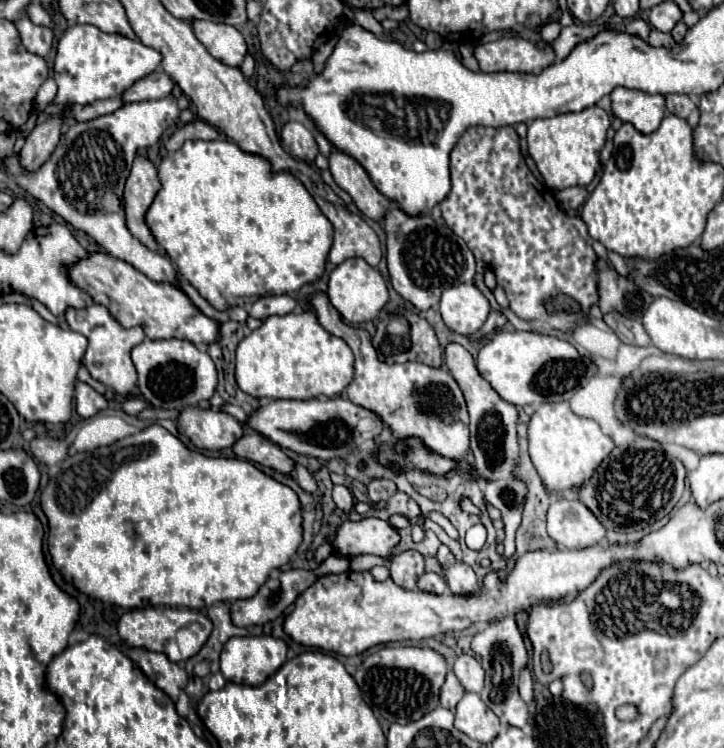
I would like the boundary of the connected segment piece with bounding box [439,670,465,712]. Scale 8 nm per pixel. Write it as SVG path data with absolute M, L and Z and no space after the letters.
M449 670L447 680L445 680L443 688L441 688L441 696L439 696L441 706L453 712L453 710L455 710L455 704L457 704L457 702L463 698L463 694L465 694L465 688L459 684L457 676L455 676L455 674Z

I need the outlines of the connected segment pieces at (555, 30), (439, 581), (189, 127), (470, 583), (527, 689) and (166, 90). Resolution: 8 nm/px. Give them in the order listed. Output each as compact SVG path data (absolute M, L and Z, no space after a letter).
M549 21L541 27L540 34L542 39L549 43L553 42L561 31L561 24L558 21Z
M423 574L419 580L417 580L417 588L421 592L431 592L431 594L445 594L447 592L447 584L441 576L437 574Z
M193 120L185 126L181 126L167 142L165 142L165 148L169 152L177 152L185 140L215 140L219 138L219 132L215 126L203 122L203 120Z
M447 546L439 548L437 560L445 568L445 576L447 576L447 584L449 584L451 594L455 594L455 596L471 596L471 594L479 592L475 572L467 564L457 562Z
M527 666L523 668L523 672L519 676L519 694L525 702L533 700L533 680L531 680L531 672Z
M155 70L149 76L137 80L131 88L127 88L121 94L121 100L125 100L125 102L157 100L157 98L169 96L171 90L173 90L173 80L163 70Z

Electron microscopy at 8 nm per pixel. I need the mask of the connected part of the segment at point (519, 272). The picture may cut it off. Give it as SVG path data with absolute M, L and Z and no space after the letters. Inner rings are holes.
M503 126L503 128L469 128L469 130L459 138L457 146L455 146L453 152L451 152L451 192L449 192L447 200L441 202L441 212L443 212L445 224L447 224L457 236L461 236L461 238L467 242L467 246L469 246L471 252L475 254L475 258L487 262L487 264L493 268L493 272L495 272L495 276L497 276L497 284L505 288L505 294L507 294L507 298L509 298L509 308L511 308L519 318L523 318L523 320L543 320L543 323L551 325L554 329L567 332L571 331L575 324L582 323L583 317L589 314L591 304L595 304L595 302L599 300L599 296L597 296L597 280L595 280L595 260L597 260L597 254L595 254L595 250L593 250L593 246L591 246L593 240L591 240L591 236L587 234L587 226L585 226L585 222L583 222L581 218L577 218L577 216L575 216L575 218L567 216L567 214L557 206L557 202L555 202L555 198L553 198L553 192L551 192L549 188L545 188L545 186L531 174L525 158L523 158L521 152L519 152L519 136L517 136L517 132L515 132L513 126ZM555 296L559 296L559 298L555 300L555 306L557 306L557 308L569 308L569 306L573 306L573 300L575 300L577 308L581 309L580 313L575 313L575 308L559 312L555 311L552 307L547 309L547 302L553 300Z

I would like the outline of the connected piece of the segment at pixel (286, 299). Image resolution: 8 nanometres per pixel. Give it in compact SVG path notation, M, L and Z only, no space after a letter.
M283 294L283 296L263 296L251 306L249 316L265 320L267 316L273 316L273 314L279 314L279 316L289 314L293 308L295 308L295 300L287 294Z

